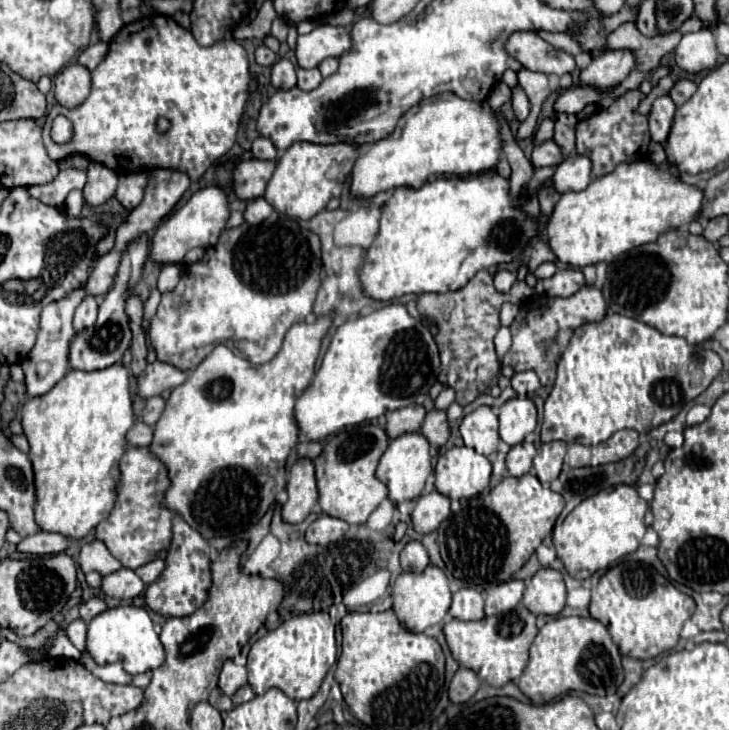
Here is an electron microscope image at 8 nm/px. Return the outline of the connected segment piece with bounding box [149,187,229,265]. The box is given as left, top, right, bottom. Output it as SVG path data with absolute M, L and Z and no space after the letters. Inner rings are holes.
M219 187L199 189L183 207L171 213L169 219L157 227L149 253L151 261L157 265L181 265L187 251L195 247L211 247L217 243L221 231L225 229L227 217L229 217L229 203L225 193Z

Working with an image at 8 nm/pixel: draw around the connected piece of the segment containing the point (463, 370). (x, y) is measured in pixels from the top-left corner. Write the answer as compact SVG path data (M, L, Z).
M479 271L465 287L451 293L423 293L417 299L417 309L425 325L435 325L439 331L435 343L441 355L441 371L437 381L443 387L455 389L455 401L465 407L485 393L501 371L501 359L497 357L493 337L501 327L499 311L505 303L505 295L493 287L493 275Z

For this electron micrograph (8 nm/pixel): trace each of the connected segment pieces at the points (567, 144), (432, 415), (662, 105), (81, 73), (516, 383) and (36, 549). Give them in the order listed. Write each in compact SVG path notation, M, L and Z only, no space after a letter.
M569 113L555 115L555 135L553 141L561 147L563 157L569 157L569 153L575 149L575 125L579 119Z
M437 409L429 411L427 417L425 417L425 423L421 427L421 435L435 449L439 449L441 445L445 445L447 439L449 439L449 425L447 425L445 411L437 411Z
M669 95L657 97L651 111L649 111L649 131L651 131L651 139L657 143L665 143L669 129L671 129L671 121L673 121L673 113L675 113L675 103L671 101Z
M75 63L65 67L61 73L57 73L53 77L53 85L55 85L57 103L73 109L79 107L89 97L91 73L83 65Z
M533 371L515 373L511 379L511 387L517 391L519 397L531 397L539 389L539 377Z
M39 531L35 535L23 537L21 543L17 545L17 551L31 553L31 555L55 555L65 551L67 545L69 545L69 539L65 539L63 535Z

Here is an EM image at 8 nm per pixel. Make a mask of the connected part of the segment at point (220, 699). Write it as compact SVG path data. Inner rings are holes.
M215 687L215 689L211 691L211 695L209 695L209 703L211 703L215 709L219 709L219 711L231 711L231 709L233 709L231 697L225 695L219 687Z

